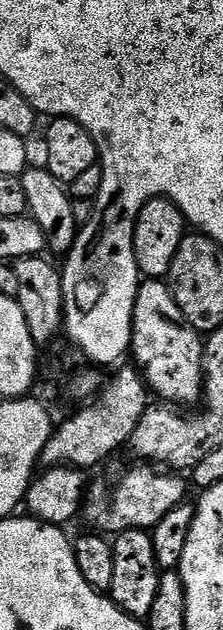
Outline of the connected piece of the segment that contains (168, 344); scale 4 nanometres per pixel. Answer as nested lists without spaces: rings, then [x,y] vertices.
[[[141,281],[134,304],[130,354],[136,357],[135,365],[157,399],[180,408],[195,407],[203,399],[204,344],[201,331],[195,330],[186,316],[182,316],[178,304],[174,304],[167,281]]]

